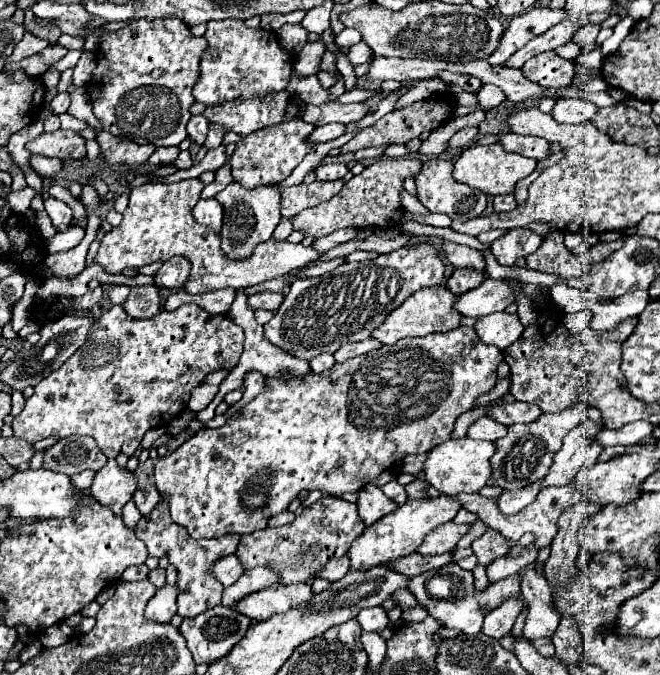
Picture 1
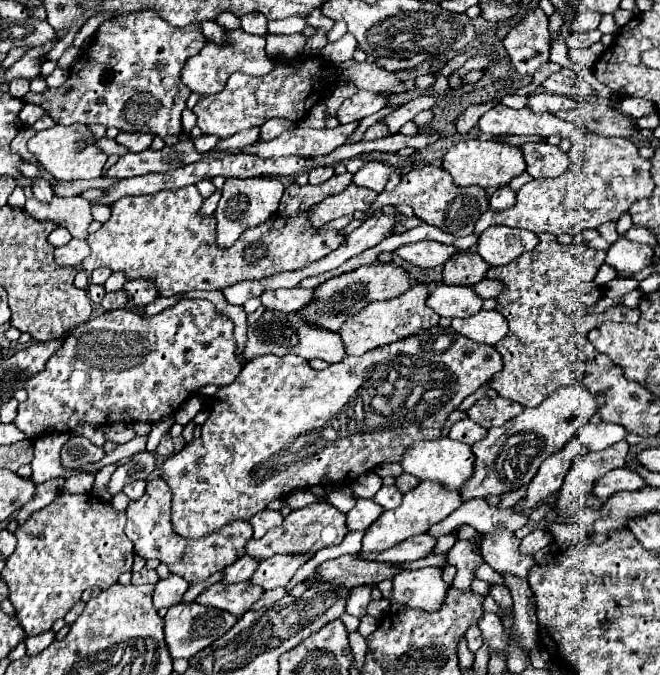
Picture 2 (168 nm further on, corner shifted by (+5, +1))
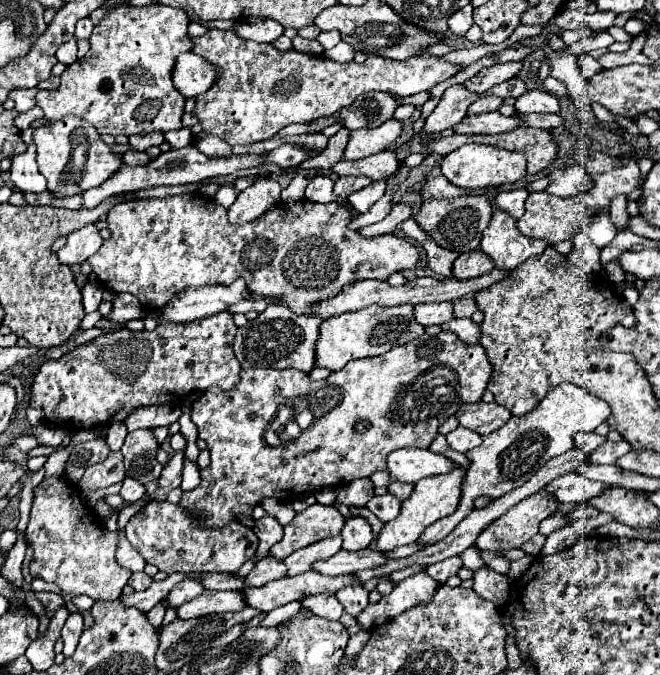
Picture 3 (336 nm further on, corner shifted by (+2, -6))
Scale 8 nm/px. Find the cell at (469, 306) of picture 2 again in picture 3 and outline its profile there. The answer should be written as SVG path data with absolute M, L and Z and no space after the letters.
M420 303L418 307L414 307L414 317L422 327L448 323L452 319L452 303Z

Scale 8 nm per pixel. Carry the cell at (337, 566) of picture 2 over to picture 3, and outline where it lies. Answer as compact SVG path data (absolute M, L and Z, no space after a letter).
M306 571L296 577L284 577L278 581L270 581L262 587L244 587L242 595L246 595L246 605L260 609L264 613L286 605L290 601L298 601L300 597L306 595L316 595L316 593L328 593L334 595L346 585L356 585L358 581L352 575L320 575L316 571Z

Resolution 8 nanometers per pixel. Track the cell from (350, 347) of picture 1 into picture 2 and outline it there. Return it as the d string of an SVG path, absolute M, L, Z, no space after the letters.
M267 310L257 324L249 326L247 338L249 340L247 340L247 346L245 346L243 354L249 360L257 358L257 356L265 356L265 354L275 354L275 356L295 354L295 356L301 356L305 360L321 358L321 360L331 364L331 362L341 362L347 356L347 350L343 348L343 340L341 340L339 334L321 330L321 328L311 326L311 324L305 324L305 320L301 320L299 316L293 316L293 314L287 314L287 312Z

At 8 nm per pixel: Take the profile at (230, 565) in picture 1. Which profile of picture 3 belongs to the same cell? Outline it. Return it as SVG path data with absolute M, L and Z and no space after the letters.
M262 559L246 577L246 587L262 587L274 579L286 577L286 565L278 559Z

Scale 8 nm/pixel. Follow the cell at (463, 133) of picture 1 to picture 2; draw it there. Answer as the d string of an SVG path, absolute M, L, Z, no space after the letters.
M487 102L487 104L469 106L469 108L459 116L459 120L457 120L457 132L459 132L459 134L467 134L467 132L477 124L477 120L479 120L487 110L491 110L495 104L497 104L497 102Z

